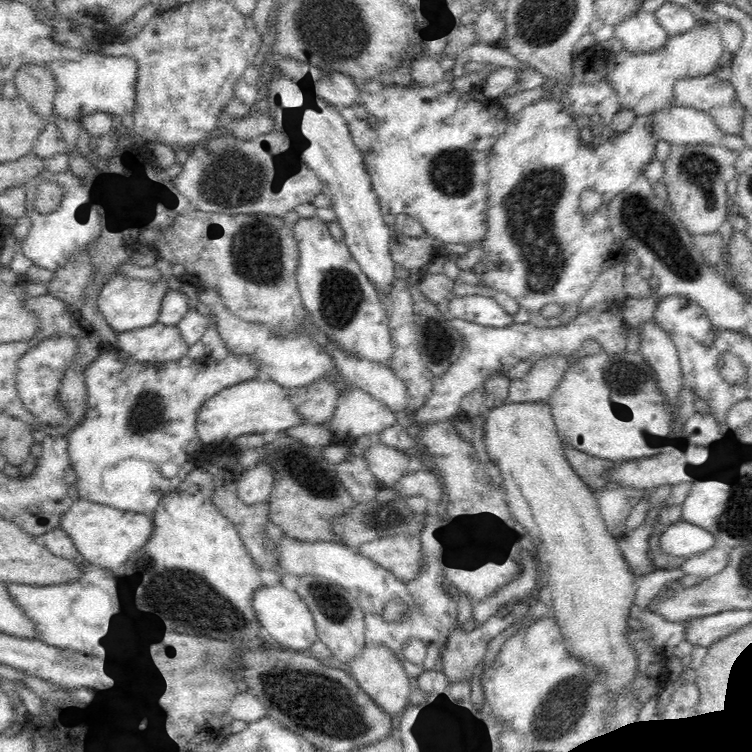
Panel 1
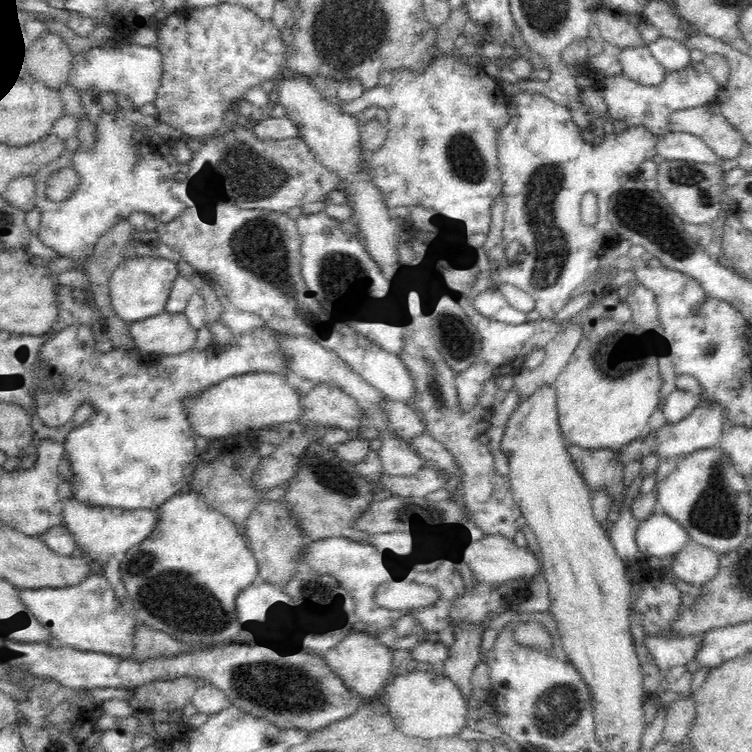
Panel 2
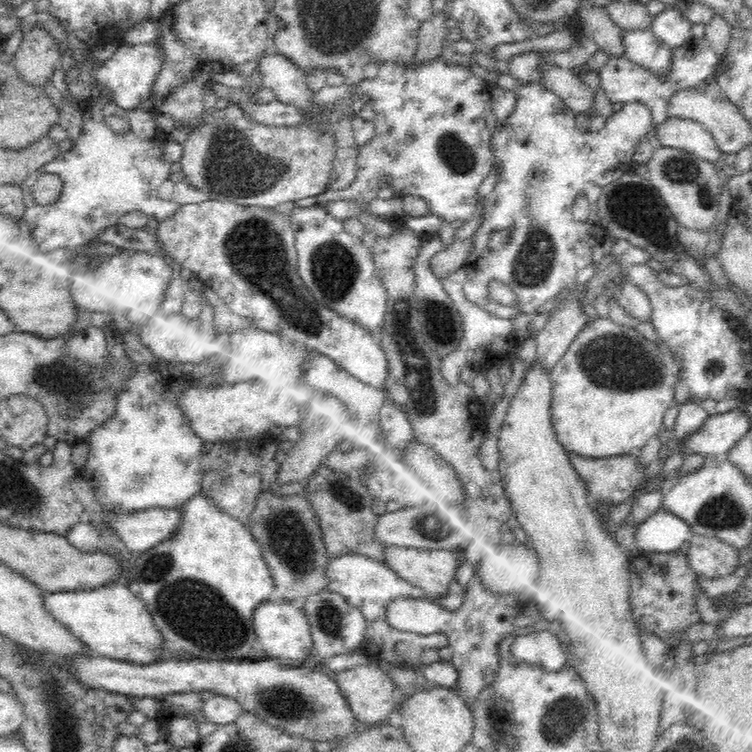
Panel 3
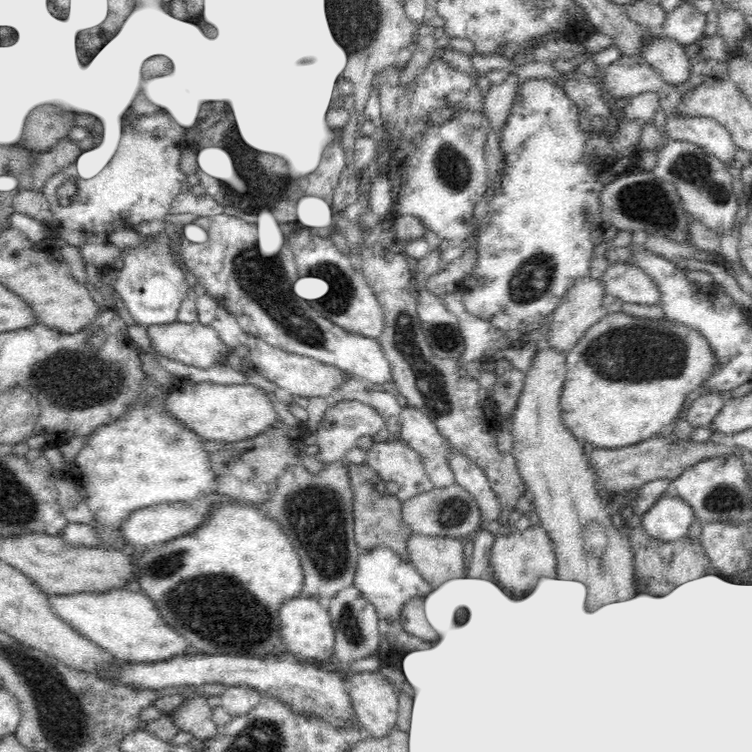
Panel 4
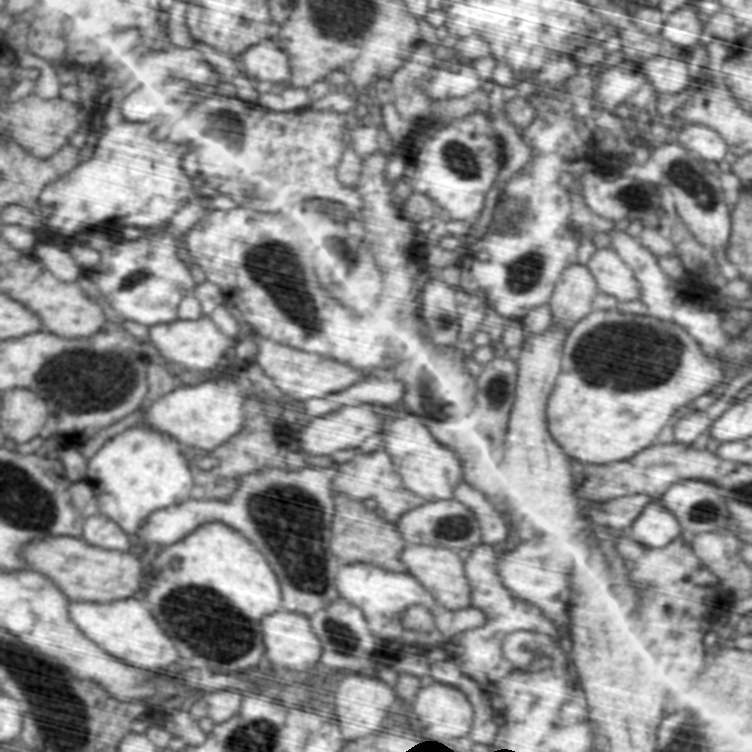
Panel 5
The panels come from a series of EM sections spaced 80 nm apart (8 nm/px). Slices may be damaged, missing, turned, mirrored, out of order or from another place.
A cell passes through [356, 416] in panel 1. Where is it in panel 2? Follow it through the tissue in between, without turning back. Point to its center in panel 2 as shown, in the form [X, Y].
[406, 421]

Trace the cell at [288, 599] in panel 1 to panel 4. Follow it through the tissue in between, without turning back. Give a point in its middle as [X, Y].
[306, 625]

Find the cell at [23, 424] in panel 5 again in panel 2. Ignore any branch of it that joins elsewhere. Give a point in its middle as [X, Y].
[7, 428]

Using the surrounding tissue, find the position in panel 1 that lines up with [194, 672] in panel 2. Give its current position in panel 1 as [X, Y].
[224, 678]

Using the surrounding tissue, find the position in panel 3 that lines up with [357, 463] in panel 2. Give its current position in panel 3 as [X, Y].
[359, 472]

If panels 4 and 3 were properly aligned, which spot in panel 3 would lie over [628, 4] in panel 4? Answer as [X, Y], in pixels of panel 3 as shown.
[622, 9]

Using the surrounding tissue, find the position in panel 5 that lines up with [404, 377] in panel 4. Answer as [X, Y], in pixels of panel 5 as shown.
[404, 377]

